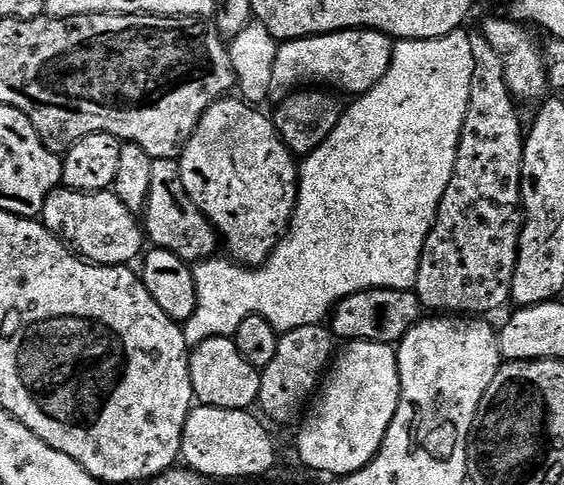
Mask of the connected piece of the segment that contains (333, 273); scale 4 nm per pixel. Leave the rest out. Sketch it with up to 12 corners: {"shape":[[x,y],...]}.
{"shape":[[394,43],[299,168],[262,266],[194,263],[188,347],[410,290],[473,48]]}

